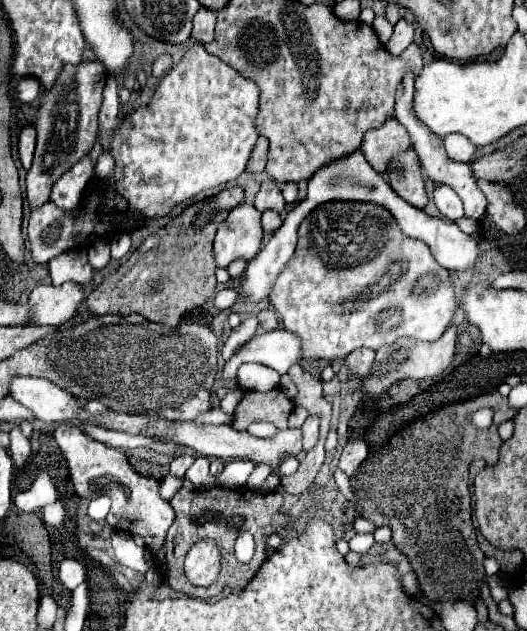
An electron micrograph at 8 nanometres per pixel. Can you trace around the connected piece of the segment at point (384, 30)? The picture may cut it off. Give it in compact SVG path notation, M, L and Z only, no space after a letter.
M375 17L373 29L375 29L375 33L377 33L377 37L381 39L383 45L389 41L389 37L391 37L391 33L393 33L393 25L391 25L385 17Z

